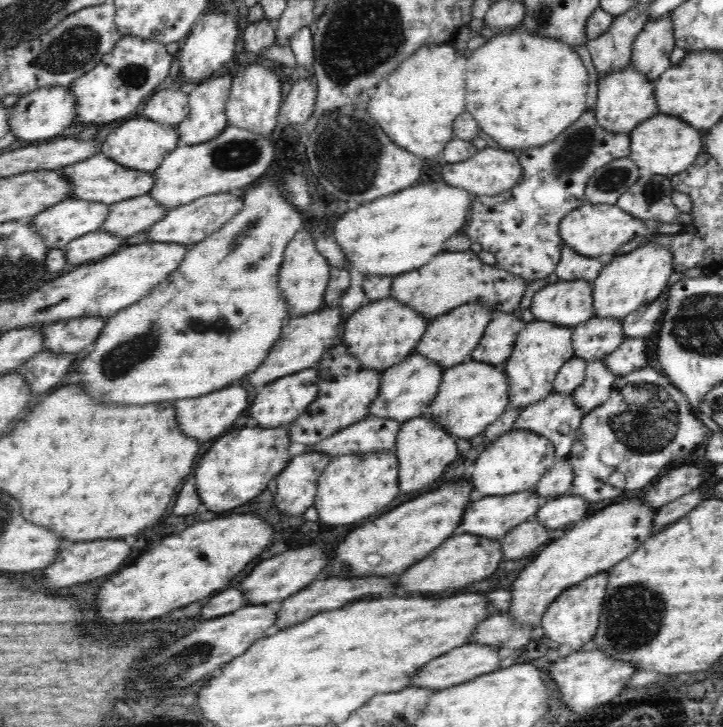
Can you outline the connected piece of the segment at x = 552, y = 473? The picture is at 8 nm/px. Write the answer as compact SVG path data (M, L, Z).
M567 458L556 460L552 468L546 474L542 474L538 484L534 486L539 498L538 506L541 507L558 496L572 496L573 478L573 468L570 461Z

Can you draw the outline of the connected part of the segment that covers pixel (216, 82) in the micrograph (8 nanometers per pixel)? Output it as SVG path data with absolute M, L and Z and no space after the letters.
M226 74L206 78L188 94L189 115L176 126L180 144L206 143L224 132L228 126L225 110L232 77Z

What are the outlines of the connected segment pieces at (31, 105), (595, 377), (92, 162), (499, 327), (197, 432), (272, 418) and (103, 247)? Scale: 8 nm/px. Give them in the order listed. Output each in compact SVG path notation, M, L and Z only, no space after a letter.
M50 86L33 90L9 107L10 131L17 142L38 142L44 138L54 138L68 124L72 124L72 120L76 120L76 108L74 93L69 91L69 86Z
M603 360L588 362L584 382L573 392L576 406L580 407L583 414L592 412L594 408L604 404L610 398L615 374L610 372Z
M103 153L94 154L78 164L66 166L59 170L62 172L63 178L70 183L72 189L72 199L79 199L90 202L100 202L102 204L114 204L122 200L136 198L150 193L154 188L153 172L142 172L140 170L132 170L131 168L122 167L118 163L114 163Z
M493 312L484 336L480 339L478 346L474 348L472 354L473 359L488 364L506 363L508 358L510 358L514 345L516 344L518 333L525 327L525 325L523 320L517 318L513 313Z
M228 386L224 390L218 392L210 392L206 396L200 398L192 398L192 400L178 400L176 406L176 420L180 424L180 430L186 436L196 438L198 442L208 442L212 438L221 437L228 430L232 430L232 426L238 418L242 418L244 409L247 407L246 390L242 386Z
M306 368L288 376L282 376L274 380L272 384L266 384L262 390L258 390L254 402L250 404L249 414L258 422L253 424L262 428L279 428L287 427L294 422L298 416L306 412L308 406L316 400L319 386L319 374L317 369Z
M104 230L91 232L69 242L63 249L66 263L87 265L96 263L122 248L123 239Z

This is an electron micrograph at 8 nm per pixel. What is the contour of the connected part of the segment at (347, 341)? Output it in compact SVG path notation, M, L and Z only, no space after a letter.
M388 298L366 301L354 314L350 315L345 324L345 331L341 338L351 354L364 368L385 371L402 360L406 360L422 335L426 332L429 323L419 312L413 308Z

